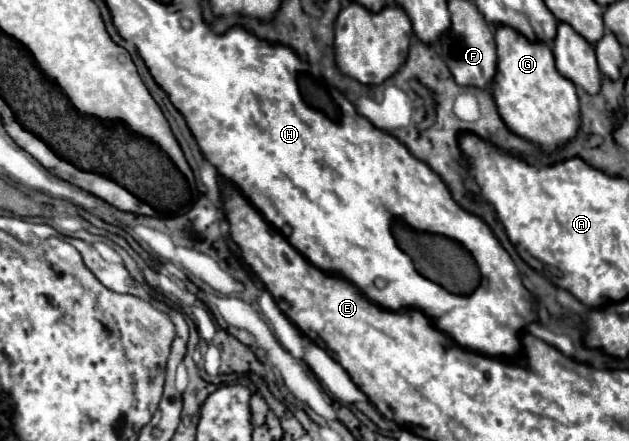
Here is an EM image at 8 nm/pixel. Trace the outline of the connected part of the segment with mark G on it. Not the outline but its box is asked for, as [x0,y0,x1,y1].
[491,26,579,152]

